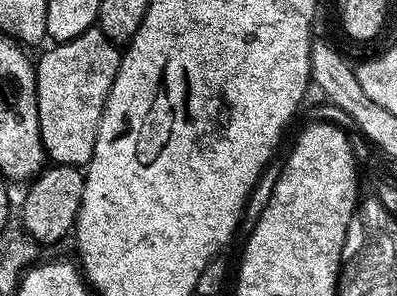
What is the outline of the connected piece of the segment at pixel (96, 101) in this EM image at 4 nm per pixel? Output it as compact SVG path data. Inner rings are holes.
M98 26L90 27L85 33L48 48L48 51L37 59L35 68L37 113L43 149L52 164L60 163L83 169L93 157L93 145L97 141L97 129L101 125L101 113L105 109L109 89L119 72L121 51L116 44L109 41L109 37L105 37L105 33L100 31Z

